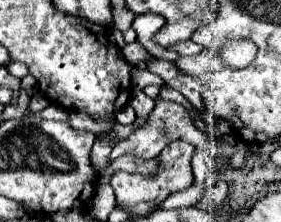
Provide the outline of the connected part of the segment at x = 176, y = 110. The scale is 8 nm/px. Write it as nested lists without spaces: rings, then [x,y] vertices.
[[[157,85],[145,87],[145,93],[155,99],[155,109],[153,109],[153,113],[149,115],[149,121],[145,123],[145,127],[135,129],[127,139],[119,141],[119,143],[113,147],[113,151],[111,151],[111,155],[109,155],[109,161],[113,161],[113,159],[117,159],[117,157],[121,157],[121,155],[126,153],[131,153],[139,159],[153,159],[159,155],[161,147],[163,147],[165,143],[169,143],[171,139],[189,139],[189,143],[193,143],[195,147],[203,147],[203,145],[207,143],[207,135],[203,135],[203,133],[195,127],[195,123],[193,123],[193,119],[189,117],[187,109],[181,107],[181,105],[177,105],[177,103],[173,103],[173,101],[161,101],[161,99],[159,99],[159,89],[161,89],[161,87],[157,87]]]

